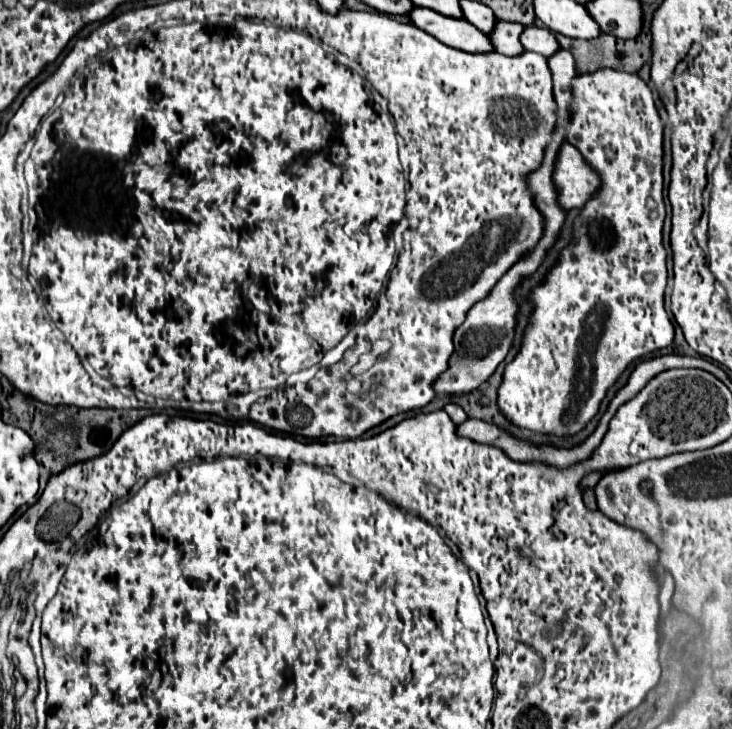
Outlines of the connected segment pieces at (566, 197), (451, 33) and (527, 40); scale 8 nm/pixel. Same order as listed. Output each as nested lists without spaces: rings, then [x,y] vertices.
[[[568,142],[562,144],[556,158],[554,182],[558,186],[558,198],[564,210],[582,208],[600,188],[596,170],[592,170],[584,156]]]
[[[414,8],[410,12],[410,20],[414,26],[422,28],[442,44],[464,50],[470,54],[484,54],[484,52],[494,52],[494,46],[490,38],[472,26],[468,20],[456,20],[456,18],[446,18],[442,14],[434,14],[434,10],[428,8]]]
[[[536,26],[524,28],[524,32],[520,36],[520,42],[526,50],[538,52],[546,58],[550,58],[552,54],[556,54],[560,50],[560,44],[558,44],[554,32],[548,30],[548,28],[536,28]]]

